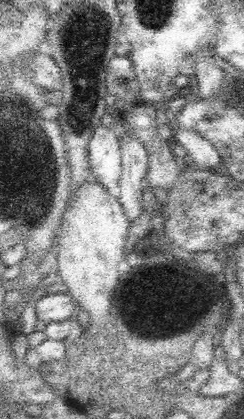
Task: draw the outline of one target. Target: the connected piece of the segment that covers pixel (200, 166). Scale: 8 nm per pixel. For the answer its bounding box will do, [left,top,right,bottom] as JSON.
[173,128,221,171]

